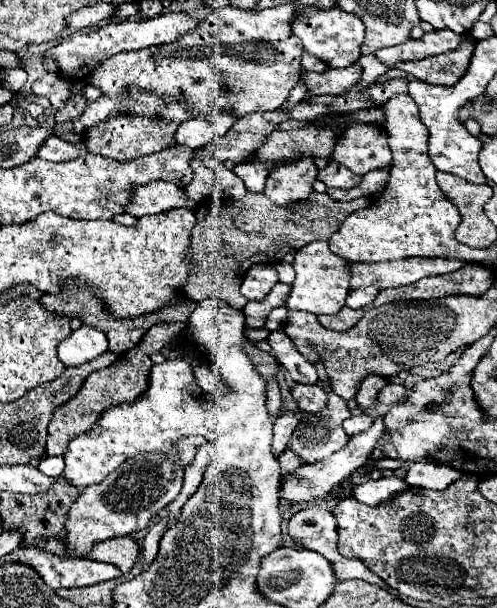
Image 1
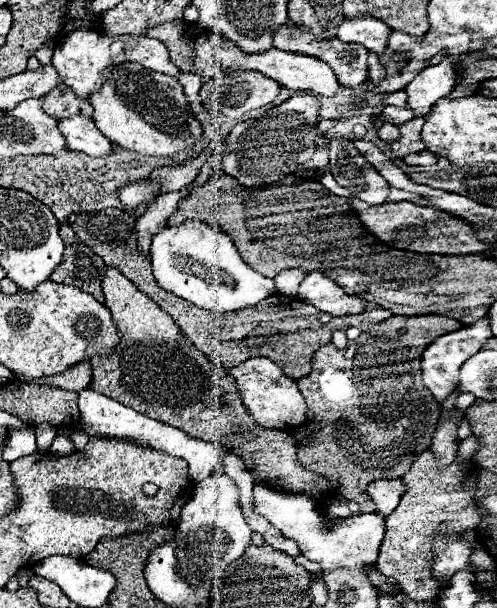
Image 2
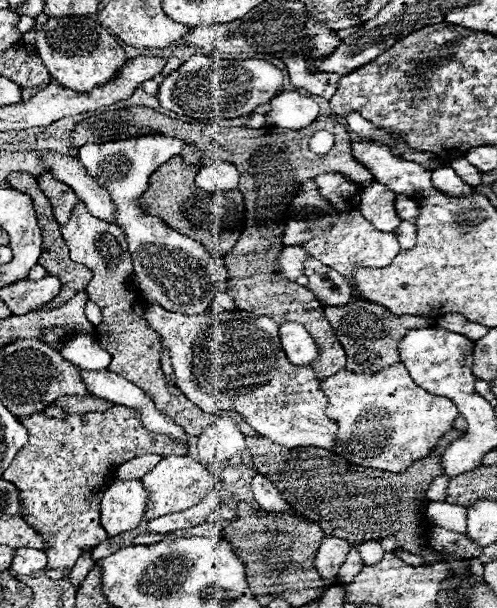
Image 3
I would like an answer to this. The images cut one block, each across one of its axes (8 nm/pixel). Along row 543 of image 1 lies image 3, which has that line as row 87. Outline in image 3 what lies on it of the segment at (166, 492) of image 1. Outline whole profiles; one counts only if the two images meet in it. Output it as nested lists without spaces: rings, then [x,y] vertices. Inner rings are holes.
[[[90,16],[50,18],[44,28],[36,28],[36,32],[24,32],[22,40],[32,42],[38,48],[38,54],[44,60],[50,76],[60,86],[74,92],[88,92],[112,82],[128,60],[116,38]]]

